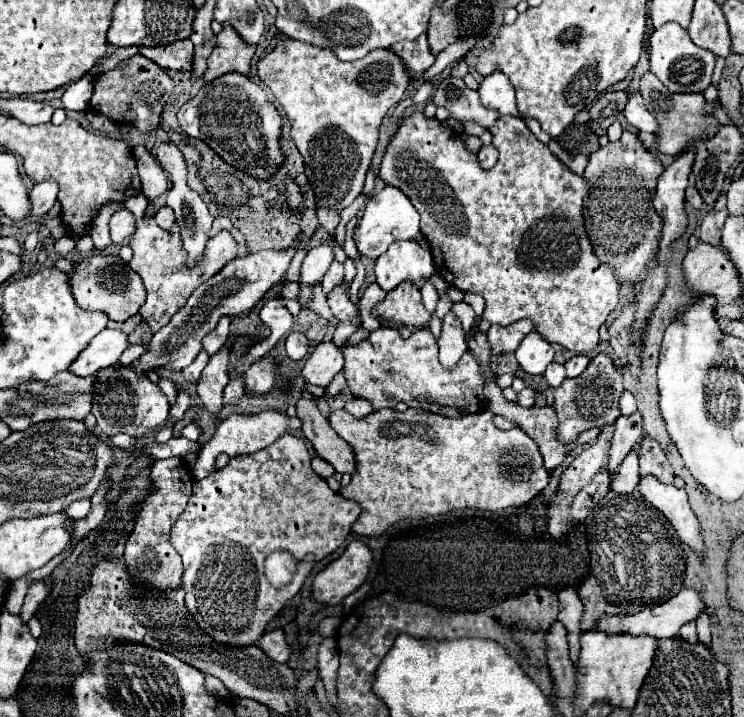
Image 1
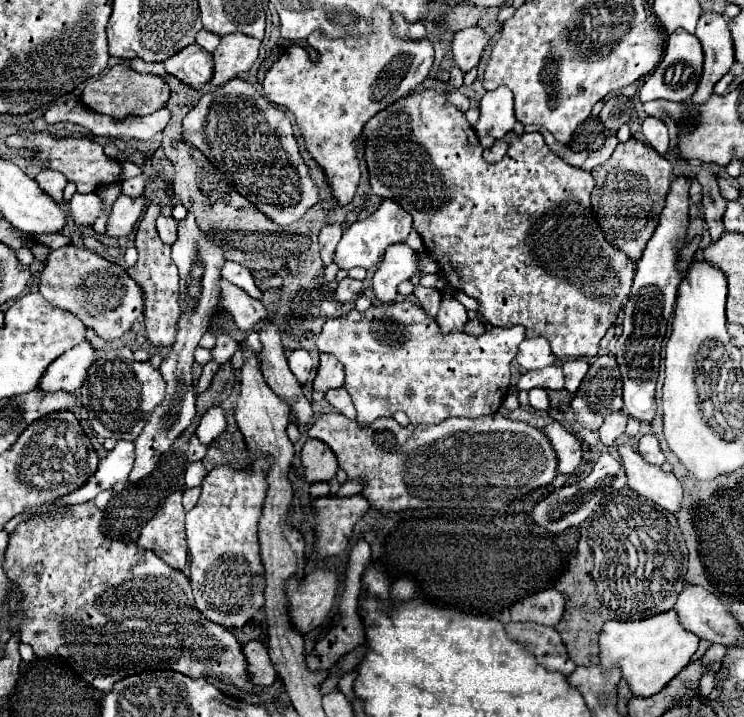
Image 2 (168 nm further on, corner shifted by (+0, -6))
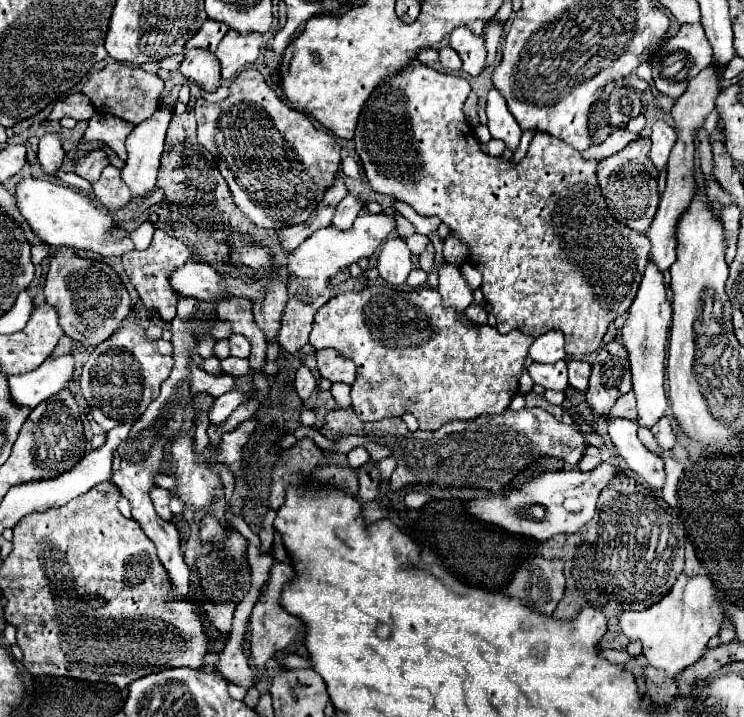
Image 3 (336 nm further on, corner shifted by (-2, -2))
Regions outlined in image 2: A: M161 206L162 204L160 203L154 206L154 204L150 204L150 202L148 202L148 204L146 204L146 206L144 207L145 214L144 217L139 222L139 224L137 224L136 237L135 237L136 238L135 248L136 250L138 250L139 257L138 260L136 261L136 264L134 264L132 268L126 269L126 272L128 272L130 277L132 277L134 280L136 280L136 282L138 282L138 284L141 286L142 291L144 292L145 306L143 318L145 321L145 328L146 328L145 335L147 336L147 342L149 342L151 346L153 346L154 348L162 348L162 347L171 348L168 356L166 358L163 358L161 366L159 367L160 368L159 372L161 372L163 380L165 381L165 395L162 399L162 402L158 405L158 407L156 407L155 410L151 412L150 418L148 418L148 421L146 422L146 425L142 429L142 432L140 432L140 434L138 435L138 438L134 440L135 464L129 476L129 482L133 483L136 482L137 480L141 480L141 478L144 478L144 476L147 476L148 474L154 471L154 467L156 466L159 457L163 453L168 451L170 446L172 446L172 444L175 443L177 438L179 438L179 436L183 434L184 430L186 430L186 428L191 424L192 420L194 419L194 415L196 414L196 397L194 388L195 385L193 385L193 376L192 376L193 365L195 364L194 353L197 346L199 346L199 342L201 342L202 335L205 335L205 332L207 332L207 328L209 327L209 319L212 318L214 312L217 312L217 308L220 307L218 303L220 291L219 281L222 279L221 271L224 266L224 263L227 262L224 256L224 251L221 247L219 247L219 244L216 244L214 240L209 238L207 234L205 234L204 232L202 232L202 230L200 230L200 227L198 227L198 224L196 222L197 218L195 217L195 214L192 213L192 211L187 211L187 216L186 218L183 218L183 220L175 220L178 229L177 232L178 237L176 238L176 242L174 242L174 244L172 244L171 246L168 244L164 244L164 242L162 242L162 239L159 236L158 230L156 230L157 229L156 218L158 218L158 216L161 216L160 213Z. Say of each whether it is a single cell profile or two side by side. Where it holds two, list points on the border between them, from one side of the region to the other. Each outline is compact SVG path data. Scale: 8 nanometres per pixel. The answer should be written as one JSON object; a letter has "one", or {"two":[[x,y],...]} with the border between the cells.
{"A":{"two":[[171,246],[170,257],[178,272],[180,309],[177,331],[171,347]]}}

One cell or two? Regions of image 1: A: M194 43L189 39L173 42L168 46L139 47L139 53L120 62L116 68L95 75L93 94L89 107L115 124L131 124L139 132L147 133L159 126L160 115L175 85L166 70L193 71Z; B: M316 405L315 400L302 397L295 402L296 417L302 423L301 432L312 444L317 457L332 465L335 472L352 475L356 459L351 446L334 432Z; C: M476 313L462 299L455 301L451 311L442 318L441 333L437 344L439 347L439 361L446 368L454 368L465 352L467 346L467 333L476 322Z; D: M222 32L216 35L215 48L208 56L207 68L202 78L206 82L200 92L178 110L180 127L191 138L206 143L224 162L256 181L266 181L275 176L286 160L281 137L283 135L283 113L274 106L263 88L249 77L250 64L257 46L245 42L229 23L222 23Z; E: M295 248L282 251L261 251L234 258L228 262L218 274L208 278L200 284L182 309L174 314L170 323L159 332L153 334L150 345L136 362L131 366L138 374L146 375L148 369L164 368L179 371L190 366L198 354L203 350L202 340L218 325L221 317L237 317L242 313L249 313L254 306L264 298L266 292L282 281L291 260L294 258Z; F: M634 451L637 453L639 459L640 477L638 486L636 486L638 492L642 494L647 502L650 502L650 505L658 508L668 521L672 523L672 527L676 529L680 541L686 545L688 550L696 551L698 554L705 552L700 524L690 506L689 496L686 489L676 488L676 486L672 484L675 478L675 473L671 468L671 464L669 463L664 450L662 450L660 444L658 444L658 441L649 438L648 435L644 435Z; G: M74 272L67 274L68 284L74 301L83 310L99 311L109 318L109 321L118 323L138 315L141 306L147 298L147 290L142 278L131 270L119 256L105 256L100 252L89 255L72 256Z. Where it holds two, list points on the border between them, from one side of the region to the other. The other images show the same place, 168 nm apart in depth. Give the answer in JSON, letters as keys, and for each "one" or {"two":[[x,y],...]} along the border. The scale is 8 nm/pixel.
{"A":{"two":[[139,53],[152,61],[165,70]]},"B":"one","C":{"two":[[451,311],[454,312],[461,322],[461,327],[466,333]]},"D":{"two":[[248,75],[237,71],[229,71],[206,83]]},"E":"one","F":{"two":[[640,476],[651,473],[661,481],[671,484]]},"G":"one"}

